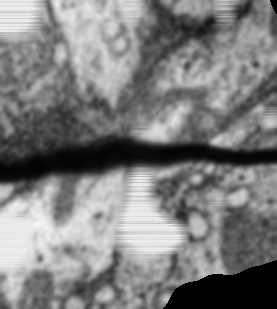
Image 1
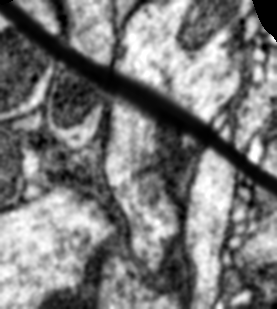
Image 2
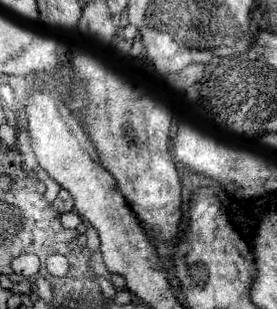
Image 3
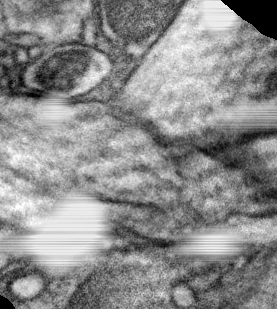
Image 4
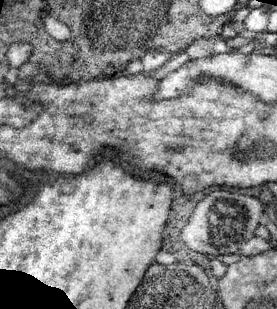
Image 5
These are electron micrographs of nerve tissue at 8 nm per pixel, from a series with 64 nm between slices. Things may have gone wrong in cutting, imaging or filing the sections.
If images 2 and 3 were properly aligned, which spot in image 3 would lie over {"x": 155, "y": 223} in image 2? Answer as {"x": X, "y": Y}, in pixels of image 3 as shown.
{"x": 141, "y": 164}

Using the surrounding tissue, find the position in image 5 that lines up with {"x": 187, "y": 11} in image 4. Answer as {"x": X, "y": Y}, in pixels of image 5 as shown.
{"x": 117, "y": 307}

